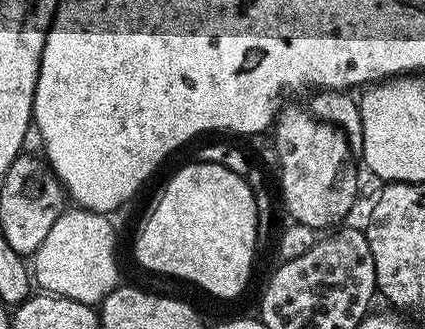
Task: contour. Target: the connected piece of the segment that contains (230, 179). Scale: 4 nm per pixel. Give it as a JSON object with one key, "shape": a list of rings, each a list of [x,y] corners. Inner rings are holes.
{"shape":[[[192,162],[179,168],[162,189],[153,212],[146,217],[133,243],[133,255],[139,266],[157,275],[186,279],[217,299],[237,299],[244,293],[253,275],[253,254],[259,250],[257,193],[243,177],[239,177],[239,173],[227,169],[221,163]]]}

